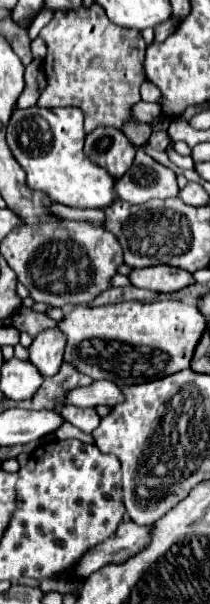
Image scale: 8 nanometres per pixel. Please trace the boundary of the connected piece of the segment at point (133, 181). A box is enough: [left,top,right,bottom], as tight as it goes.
[115,147,179,205]

